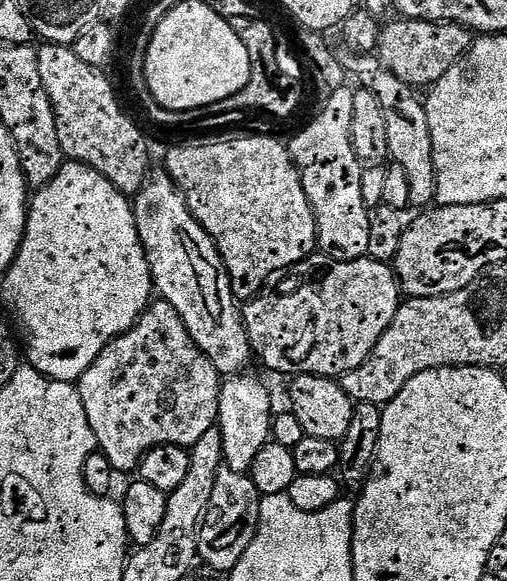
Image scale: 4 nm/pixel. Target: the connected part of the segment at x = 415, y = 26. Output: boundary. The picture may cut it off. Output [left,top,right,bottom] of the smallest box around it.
[377,18,473,90]

